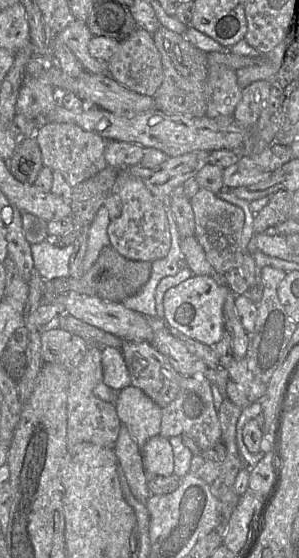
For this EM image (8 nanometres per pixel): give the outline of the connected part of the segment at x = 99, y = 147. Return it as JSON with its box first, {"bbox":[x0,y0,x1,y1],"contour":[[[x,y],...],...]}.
{"bbox":[34,123,108,187],"contour":[[[47,123],[39,127],[34,136],[40,147],[44,166],[60,172],[71,187],[93,177],[108,166],[105,159],[107,141],[75,124]]]}

